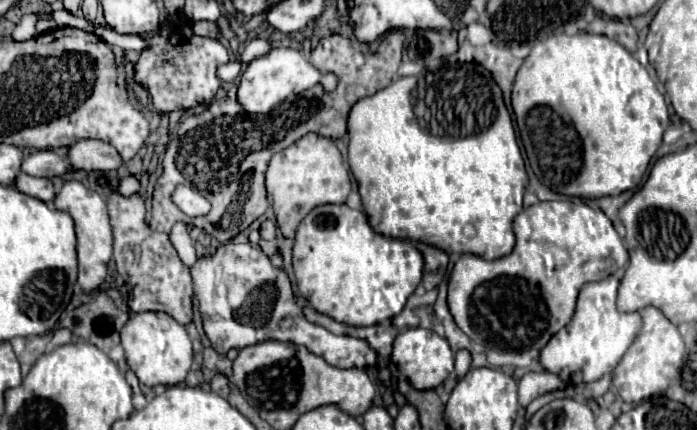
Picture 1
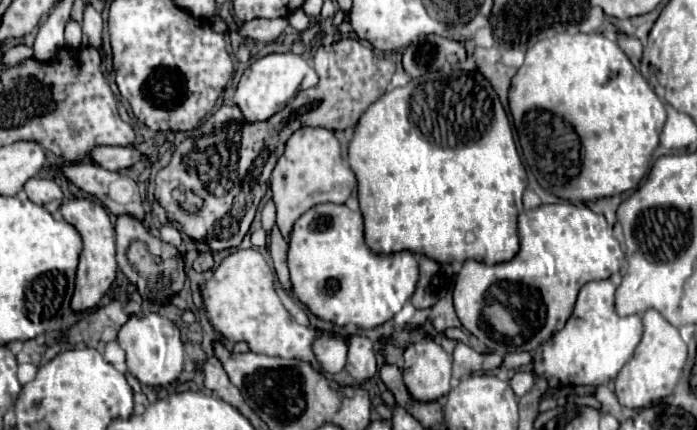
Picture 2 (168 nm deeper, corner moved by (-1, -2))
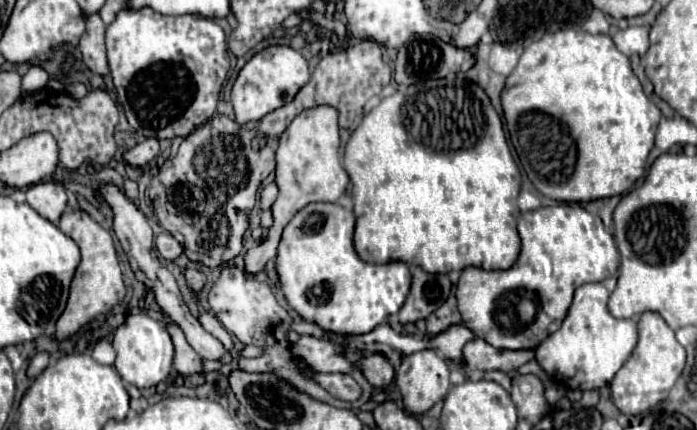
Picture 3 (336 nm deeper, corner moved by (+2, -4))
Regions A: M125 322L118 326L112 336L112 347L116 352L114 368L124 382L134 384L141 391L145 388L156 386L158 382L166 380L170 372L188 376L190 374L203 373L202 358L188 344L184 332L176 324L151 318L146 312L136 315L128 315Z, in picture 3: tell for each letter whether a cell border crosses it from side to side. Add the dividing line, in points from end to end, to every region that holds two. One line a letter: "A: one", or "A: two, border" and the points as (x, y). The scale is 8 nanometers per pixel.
A: two, border (165, 324), (165, 329), (170, 336), (173, 346), (173, 369)

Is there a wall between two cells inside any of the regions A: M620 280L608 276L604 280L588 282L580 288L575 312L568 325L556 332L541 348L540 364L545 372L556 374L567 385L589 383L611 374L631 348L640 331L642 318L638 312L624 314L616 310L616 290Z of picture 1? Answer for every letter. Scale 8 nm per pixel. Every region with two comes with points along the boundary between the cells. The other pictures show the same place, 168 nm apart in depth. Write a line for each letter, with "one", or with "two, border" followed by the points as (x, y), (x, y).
A: one

